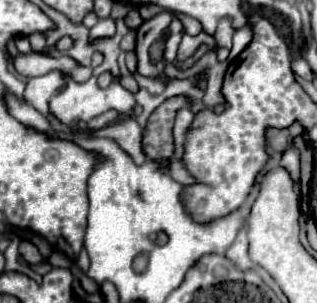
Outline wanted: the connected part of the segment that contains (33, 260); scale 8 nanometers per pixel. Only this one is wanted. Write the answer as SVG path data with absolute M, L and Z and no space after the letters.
M22 240L22 244L20 244L20 254L22 254L22 258L28 262L28 264L42 264L42 254L38 252L38 248L34 246L34 244L30 244L28 240Z

